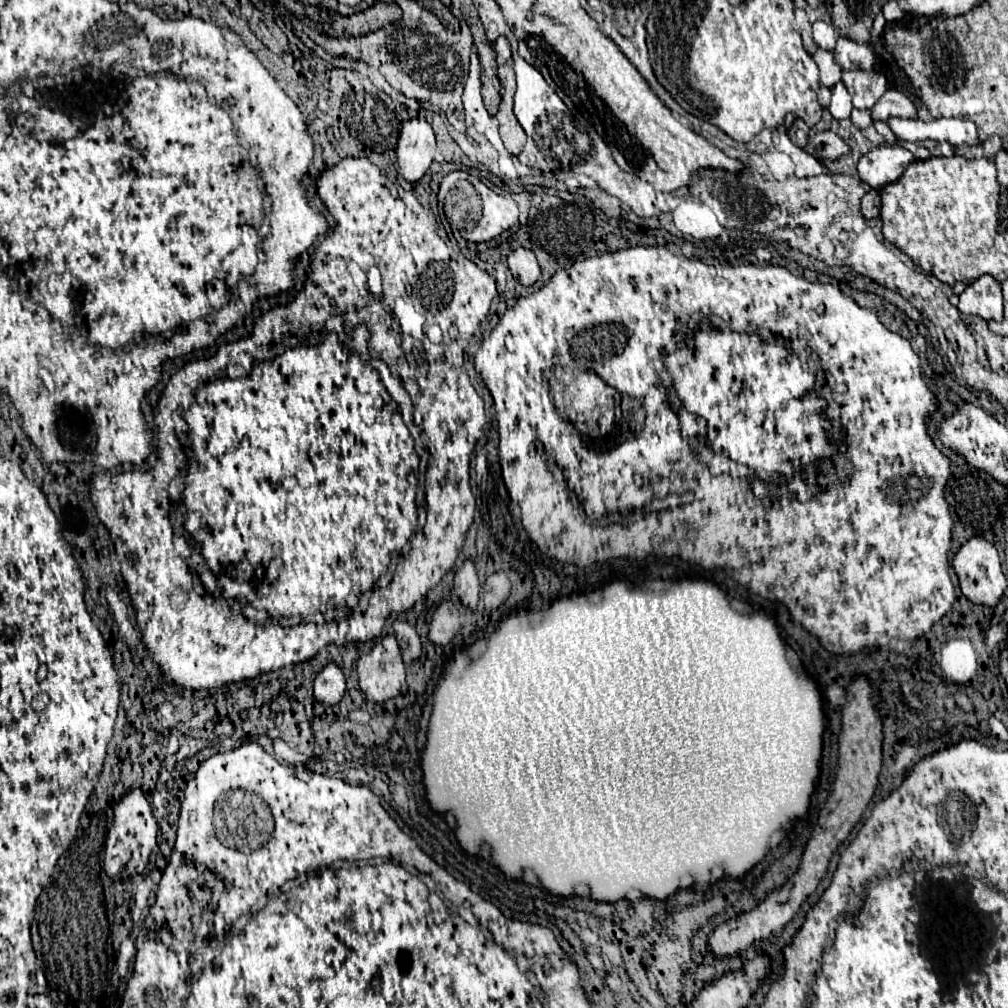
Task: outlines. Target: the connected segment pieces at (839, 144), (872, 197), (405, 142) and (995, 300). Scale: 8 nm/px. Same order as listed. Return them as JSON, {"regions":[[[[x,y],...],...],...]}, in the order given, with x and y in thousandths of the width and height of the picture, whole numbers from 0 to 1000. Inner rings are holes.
{"regions":[[[[815,131],[815,133],[804,135],[802,149],[812,157],[825,157],[825,159],[843,151],[841,143],[827,131]]],[[[859,190],[855,196],[855,212],[859,218],[873,214],[873,194],[869,190]]],[[[405,119],[395,137],[395,165],[403,181],[415,181],[431,159],[433,137],[423,119]]],[[[974,274],[968,280],[960,282],[952,292],[950,308],[954,312],[966,312],[976,317],[992,319],[996,315],[996,297],[992,280],[984,274]]]]}

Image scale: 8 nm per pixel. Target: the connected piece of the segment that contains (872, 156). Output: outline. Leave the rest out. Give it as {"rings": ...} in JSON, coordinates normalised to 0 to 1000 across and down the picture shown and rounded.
{"rings":[[[875,143],[865,147],[851,159],[851,175],[867,188],[889,181],[901,163],[907,161],[907,153],[891,143]]]}

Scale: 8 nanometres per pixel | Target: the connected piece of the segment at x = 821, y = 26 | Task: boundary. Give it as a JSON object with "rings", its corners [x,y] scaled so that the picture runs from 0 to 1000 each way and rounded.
{"rings":[[[812,20],[806,24],[806,28],[808,28],[808,42],[817,50],[827,50],[827,44],[833,34],[825,23]]]}

